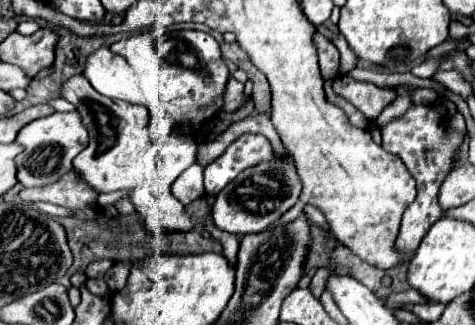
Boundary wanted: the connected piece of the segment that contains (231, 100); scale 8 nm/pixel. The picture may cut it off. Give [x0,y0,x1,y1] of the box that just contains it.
[224,78,252,112]

